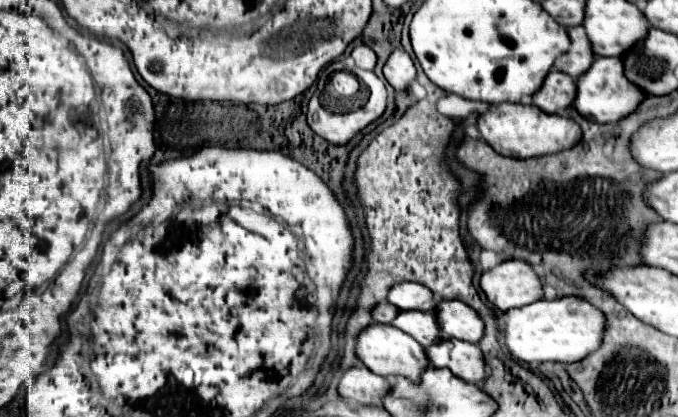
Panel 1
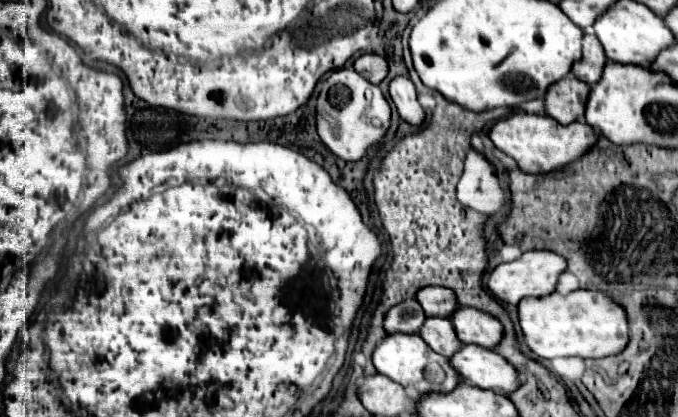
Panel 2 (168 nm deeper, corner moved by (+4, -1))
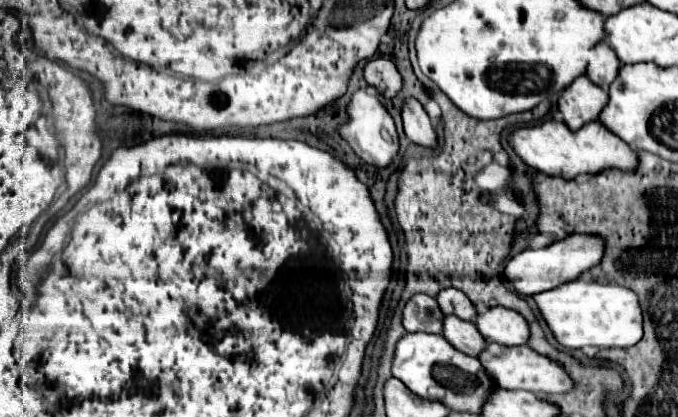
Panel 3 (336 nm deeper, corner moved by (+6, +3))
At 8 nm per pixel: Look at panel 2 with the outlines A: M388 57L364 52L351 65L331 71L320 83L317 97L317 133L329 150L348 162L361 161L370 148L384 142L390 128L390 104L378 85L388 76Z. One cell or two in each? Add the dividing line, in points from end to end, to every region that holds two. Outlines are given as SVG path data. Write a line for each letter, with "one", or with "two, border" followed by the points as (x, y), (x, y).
A: two, border (351, 64), (366, 80), (377, 85)

